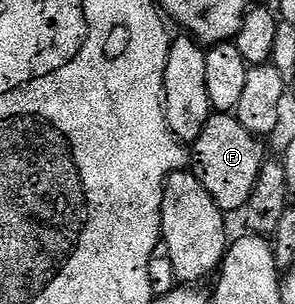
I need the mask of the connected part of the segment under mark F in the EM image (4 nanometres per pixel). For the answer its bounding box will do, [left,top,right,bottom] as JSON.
[190,113,268,212]

